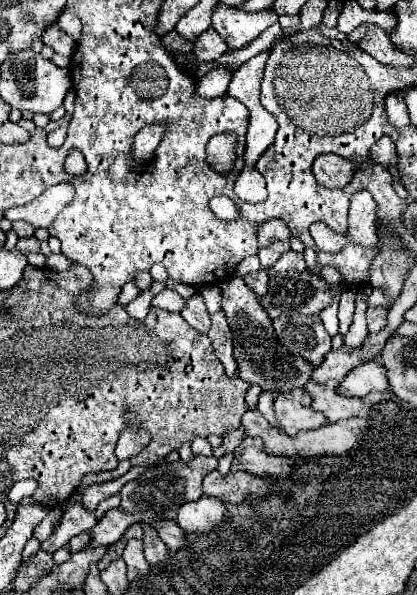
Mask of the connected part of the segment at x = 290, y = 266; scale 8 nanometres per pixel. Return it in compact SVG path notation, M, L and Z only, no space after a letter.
M287 252L287 254L283 254L277 262L275 262L275 266L271 268L271 272L269 272L269 276L275 276L275 274L279 274L279 272L289 272L289 270L305 270L305 260L303 260L303 254L297 254L297 252Z

